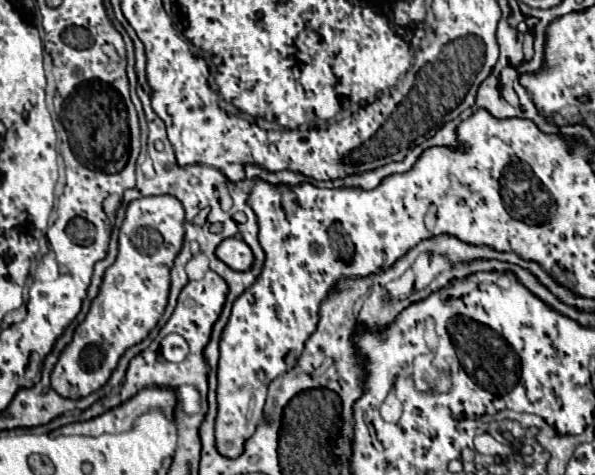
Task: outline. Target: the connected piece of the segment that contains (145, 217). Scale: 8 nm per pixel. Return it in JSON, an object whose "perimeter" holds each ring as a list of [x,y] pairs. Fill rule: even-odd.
{"perimeter":[[[169,194],[147,196],[147,198],[133,200],[127,206],[127,214],[119,230],[117,260],[111,268],[107,268],[99,296],[93,300],[87,318],[77,326],[71,344],[63,350],[63,354],[59,356],[59,362],[53,368],[51,386],[55,388],[55,392],[59,392],[59,396],[77,400],[99,390],[111,378],[111,372],[117,368],[117,362],[125,354],[125,350],[139,344],[157,326],[157,320],[161,318],[167,306],[167,296],[171,288],[171,268],[173,268],[175,256],[181,252],[183,236],[185,236],[185,210],[177,198]]]}

